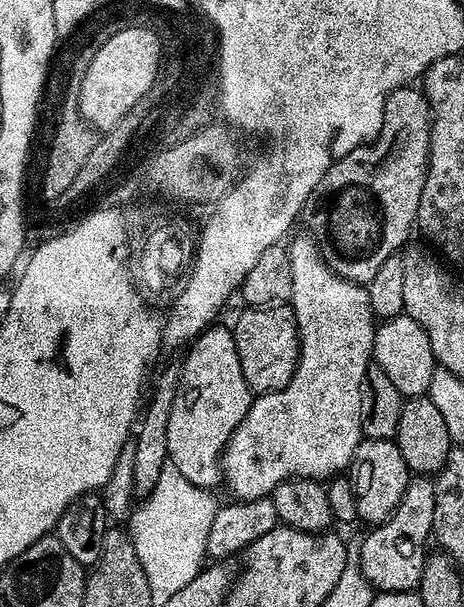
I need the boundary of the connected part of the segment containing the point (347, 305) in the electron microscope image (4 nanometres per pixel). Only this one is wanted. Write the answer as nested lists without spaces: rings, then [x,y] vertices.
[[[294,235],[287,244],[289,261],[291,262],[291,278],[293,279],[291,282],[291,294],[293,295],[291,307],[295,314],[297,333],[299,334],[299,342],[301,343],[301,348],[297,352],[297,365],[293,371],[293,377],[291,378],[291,382],[287,382],[287,386],[283,386],[283,390],[260,393],[250,403],[243,422],[239,422],[239,426],[231,434],[231,438],[227,442],[227,446],[221,457],[224,487],[229,487],[230,497],[239,500],[258,500],[264,496],[269,496],[284,480],[304,478],[307,480],[320,480],[322,482],[328,481],[330,478],[344,473],[352,465],[353,456],[357,453],[357,448],[361,445],[363,439],[361,435],[361,397],[365,386],[365,372],[369,369],[369,365],[373,359],[373,334],[375,331],[375,317],[371,310],[369,290],[368,287],[354,284],[352,280],[344,280],[343,277],[337,276],[331,271],[323,262],[317,241],[313,239],[312,235],[304,235],[297,237]]]

